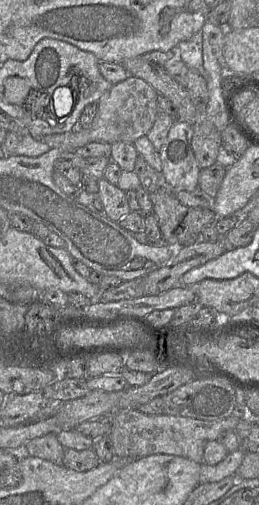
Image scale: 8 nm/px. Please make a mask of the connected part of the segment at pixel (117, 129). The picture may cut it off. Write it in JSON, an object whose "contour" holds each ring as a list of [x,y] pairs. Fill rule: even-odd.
{"contour":[[[129,75],[125,80],[113,84],[100,98],[97,103],[97,113],[89,127],[47,135],[41,141],[50,148],[56,148],[62,152],[75,151],[91,142],[133,143],[141,136],[147,135],[152,128],[158,115],[157,97],[157,91],[149,83],[139,77]]]}

